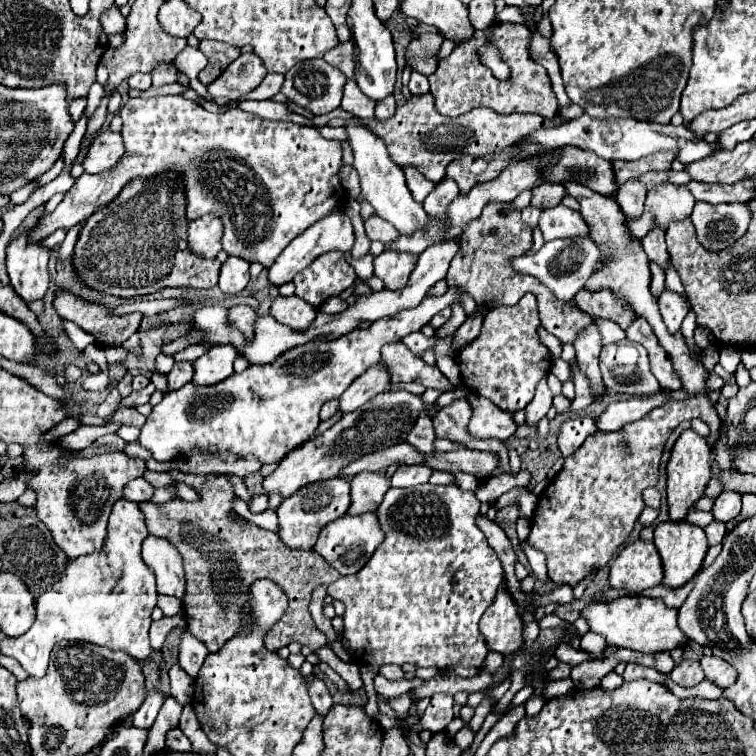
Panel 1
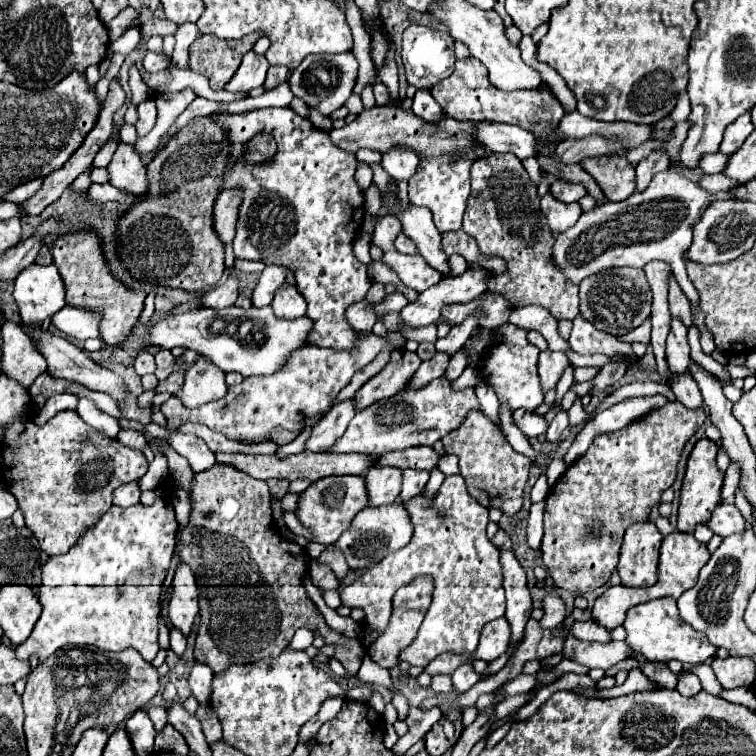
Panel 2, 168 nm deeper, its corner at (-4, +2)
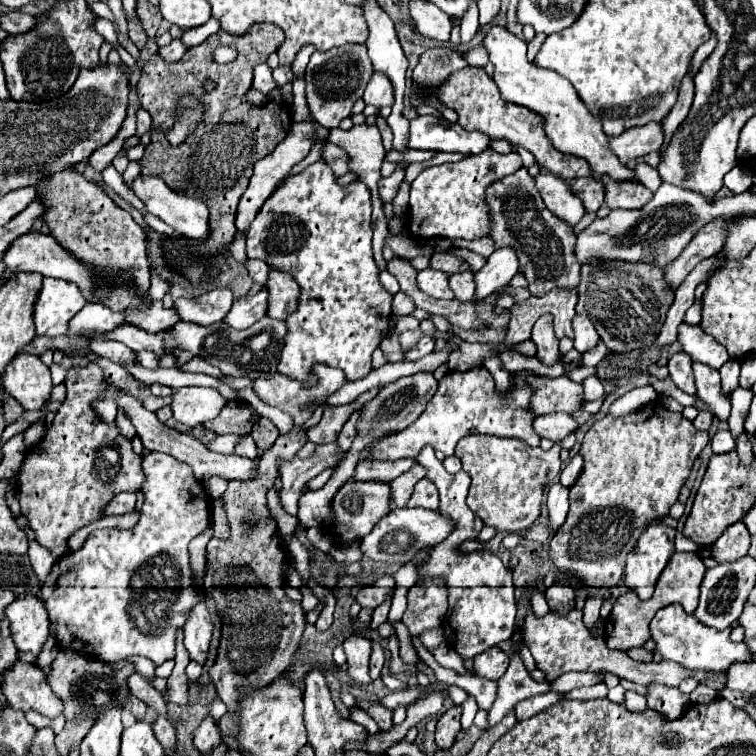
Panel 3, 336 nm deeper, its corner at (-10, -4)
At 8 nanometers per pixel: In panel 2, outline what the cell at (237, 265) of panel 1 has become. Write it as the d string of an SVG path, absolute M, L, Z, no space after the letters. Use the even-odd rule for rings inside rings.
M230 276L224 286L216 286L212 290L206 290L202 296L200 296L200 308L228 308L228 306L234 306L238 298L238 280L234 276Z

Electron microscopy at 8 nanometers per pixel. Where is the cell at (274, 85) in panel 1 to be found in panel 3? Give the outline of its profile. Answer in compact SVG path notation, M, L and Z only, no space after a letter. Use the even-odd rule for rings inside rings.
M288 66L274 68L274 80L276 80L278 86L284 86L286 82L292 82L292 78L294 78L294 74L292 74L292 70Z

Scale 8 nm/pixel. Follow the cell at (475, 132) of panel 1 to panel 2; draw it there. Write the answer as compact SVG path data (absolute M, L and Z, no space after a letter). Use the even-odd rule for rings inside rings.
M374 106L372 110L364 110L352 124L346 124L340 130L330 130L330 140L334 146L356 154L360 148L370 148L378 152L386 152L392 144L408 144L420 158L424 156L440 156L440 152L452 152L452 148L468 148L468 144L476 144L468 132L476 128L474 122L456 122L452 118L444 118L440 128L428 128L422 120L412 116L412 110L402 110L400 106Z

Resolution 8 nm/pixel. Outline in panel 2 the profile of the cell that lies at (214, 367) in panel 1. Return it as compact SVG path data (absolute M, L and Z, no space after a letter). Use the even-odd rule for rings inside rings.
M200 356L184 376L184 386L174 396L180 398L186 408L198 408L202 404L220 400L228 392L224 372L220 372L220 368L216 368L210 360L204 360L204 356Z

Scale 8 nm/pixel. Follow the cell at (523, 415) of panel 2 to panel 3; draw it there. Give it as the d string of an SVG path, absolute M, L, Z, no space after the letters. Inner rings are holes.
M564 412L536 416L532 426L534 426L534 432L540 438L548 438L552 442L562 440L566 434L570 434L570 432L574 432L578 428L578 424L572 420L572 416L564 414Z

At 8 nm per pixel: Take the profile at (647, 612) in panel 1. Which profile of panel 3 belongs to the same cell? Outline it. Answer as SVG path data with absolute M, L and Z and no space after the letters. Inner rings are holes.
M670 604L666 608L660 608L656 616L650 622L650 636L656 644L656 650L664 660L678 662L680 666L686 666L688 670L710 670L710 672L724 672L730 664L750 660L750 650L744 642L732 642L730 640L730 628L726 630L714 630L704 624L700 624L694 616L686 614L682 606Z

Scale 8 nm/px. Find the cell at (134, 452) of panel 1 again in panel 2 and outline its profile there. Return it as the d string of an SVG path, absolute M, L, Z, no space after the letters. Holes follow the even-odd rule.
M120 428L118 440L120 440L122 444L128 444L130 448L136 448L136 450L144 450L144 448L148 446L146 436L140 434L140 432L136 432L136 430L130 430L130 428Z

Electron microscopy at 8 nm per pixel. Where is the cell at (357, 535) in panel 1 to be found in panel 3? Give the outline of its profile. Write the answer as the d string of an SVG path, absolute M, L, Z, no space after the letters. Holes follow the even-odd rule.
M396 508L382 518L366 538L360 540L360 552L364 558L376 560L376 562L396 562L396 564L406 564L410 562L416 552L424 546L432 548L438 542L442 542L454 528L454 522L440 512L426 510L426 508Z

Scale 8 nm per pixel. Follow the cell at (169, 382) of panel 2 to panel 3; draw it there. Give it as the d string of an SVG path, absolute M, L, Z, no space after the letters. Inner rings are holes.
M172 390L172 394L170 396L166 396L166 398L154 398L154 396L148 396L142 404L148 408L148 410L152 410L152 412L156 412L158 408L162 408L162 406L168 406L170 402L172 402L172 398L174 398L174 392L176 390Z

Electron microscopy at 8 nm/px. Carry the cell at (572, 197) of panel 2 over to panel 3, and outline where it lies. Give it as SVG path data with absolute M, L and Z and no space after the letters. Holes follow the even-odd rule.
M578 178L570 188L572 194L582 200L588 212L596 212L604 204L604 184L596 178Z

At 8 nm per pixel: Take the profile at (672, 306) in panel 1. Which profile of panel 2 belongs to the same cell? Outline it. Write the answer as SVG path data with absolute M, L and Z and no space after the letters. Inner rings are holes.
M672 320L672 330L666 340L666 362L672 374L684 374L690 366L690 346L686 338L686 328L680 320Z

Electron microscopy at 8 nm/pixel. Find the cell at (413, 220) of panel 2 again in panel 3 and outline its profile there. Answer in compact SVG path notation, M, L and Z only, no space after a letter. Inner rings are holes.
M470 270L462 272L462 274L448 274L450 280L450 288L456 294L458 300L470 300L474 302L474 274Z

